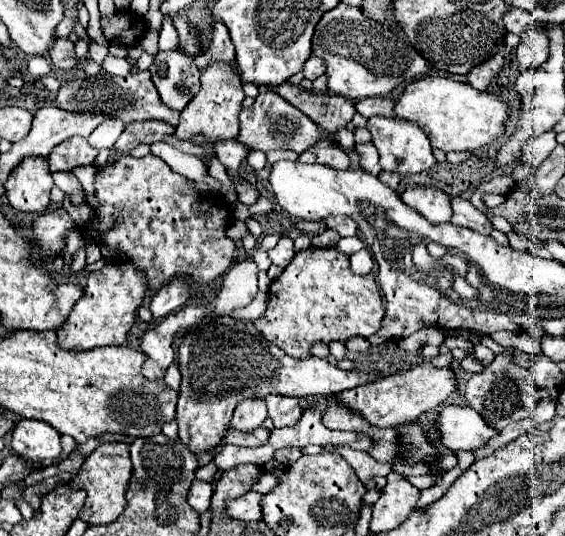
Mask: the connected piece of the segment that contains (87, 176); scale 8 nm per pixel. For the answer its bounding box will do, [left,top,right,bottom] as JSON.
[73,165,99,197]

